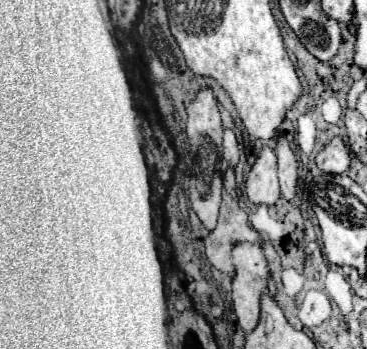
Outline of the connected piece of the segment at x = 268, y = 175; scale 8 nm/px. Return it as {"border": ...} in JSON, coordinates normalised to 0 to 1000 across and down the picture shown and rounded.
{"border":[[[717,418],[695,470],[684,476],[668,516],[668,556],[689,585],[749,585],[760,573],[760,521],[755,521],[755,447],[749,430]]]}

